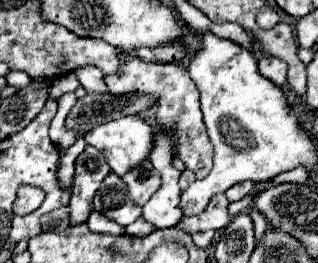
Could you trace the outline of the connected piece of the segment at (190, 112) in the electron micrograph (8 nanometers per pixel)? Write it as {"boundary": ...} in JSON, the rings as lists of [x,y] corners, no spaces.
{"boundary":[[[130,60],[120,66],[116,74],[106,76],[108,90],[116,96],[156,96],[152,110],[156,114],[156,124],[162,132],[168,132],[176,142],[176,156],[190,168],[198,178],[204,178],[212,170],[212,144],[206,134],[206,126],[202,122],[198,88],[190,80],[188,72],[180,64],[164,64],[164,62],[144,62]]]}

